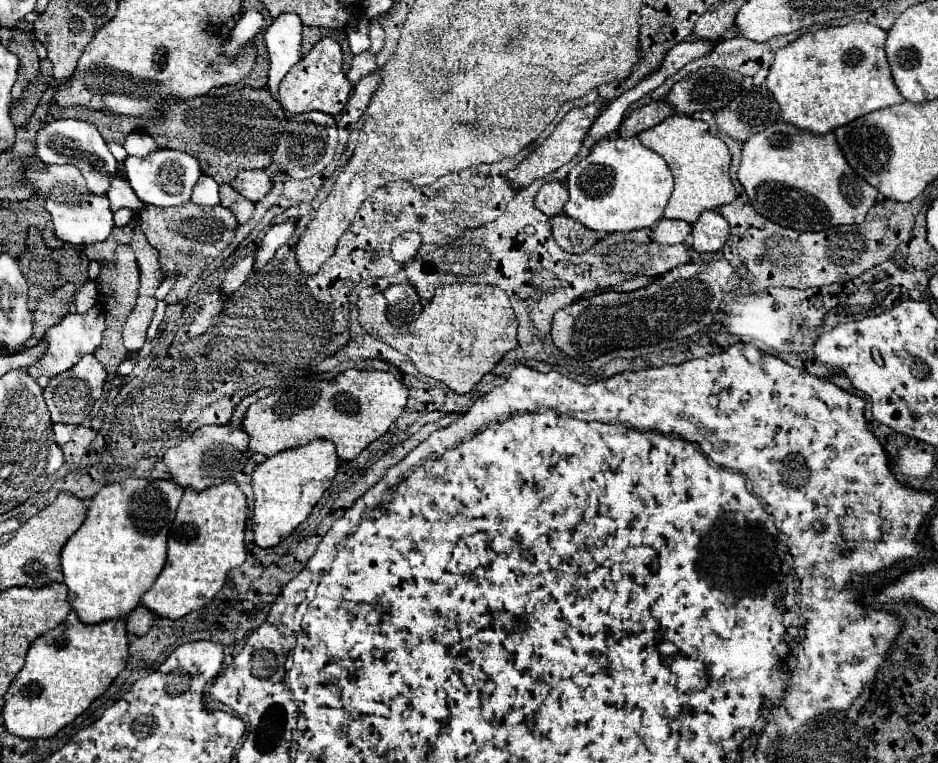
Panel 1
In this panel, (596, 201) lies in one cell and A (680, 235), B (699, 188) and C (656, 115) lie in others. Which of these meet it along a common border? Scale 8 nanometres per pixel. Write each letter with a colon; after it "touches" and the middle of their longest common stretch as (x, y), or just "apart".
A: touches (657, 221)
B: touches (668, 167)
C: touches (628, 137)

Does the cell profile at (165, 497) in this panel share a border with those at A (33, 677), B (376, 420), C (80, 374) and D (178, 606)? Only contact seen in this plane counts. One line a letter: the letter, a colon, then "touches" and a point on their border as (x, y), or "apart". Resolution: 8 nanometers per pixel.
A: touches (95, 623)
B: apart
C: apart
D: touches (167, 547)

